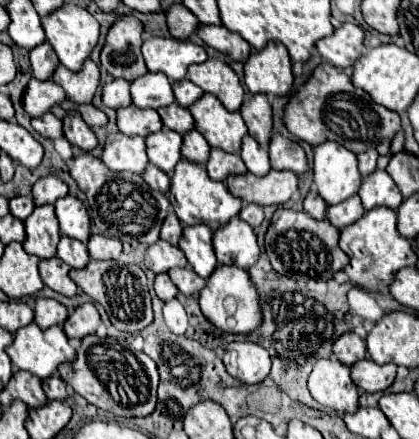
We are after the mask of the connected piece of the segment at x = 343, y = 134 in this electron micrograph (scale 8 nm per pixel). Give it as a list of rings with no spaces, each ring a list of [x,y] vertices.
[[[322,63],[314,69],[310,81],[302,85],[302,89],[290,99],[284,115],[286,127],[292,135],[316,147],[324,141],[338,141],[352,153],[364,153],[370,147],[376,149],[384,139],[392,139],[400,125],[400,115],[372,101],[372,97],[354,87],[350,77],[334,65]]]

